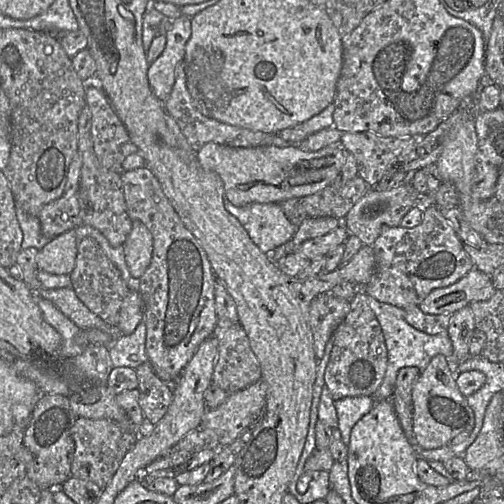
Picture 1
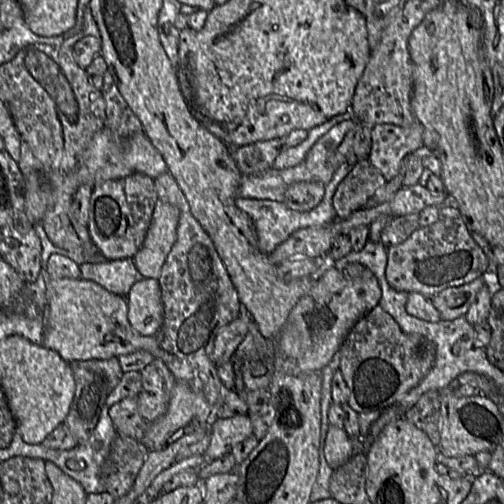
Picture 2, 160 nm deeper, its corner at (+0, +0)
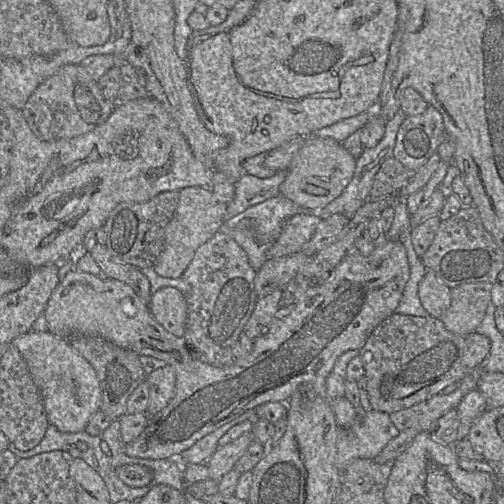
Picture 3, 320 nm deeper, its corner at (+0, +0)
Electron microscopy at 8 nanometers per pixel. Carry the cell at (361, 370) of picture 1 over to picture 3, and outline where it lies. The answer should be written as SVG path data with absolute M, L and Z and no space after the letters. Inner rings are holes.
M397 312L393 313L385 320L383 320L373 330L373 332L367 338L365 345L359 350L358 356L361 358L362 364L365 369L365 375L364 375L365 387L369 397L369 401L371 403L372 410L384 412L387 414L392 414L397 411L410 408L437 394L441 394L446 387L460 382L466 375L472 372L474 369L476 369L481 364L481 361L483 361L488 356L490 352L490 348L491 348L491 341L488 337L484 335L480 335L476 332L465 336L454 334L445 328L440 318L434 318L432 316L429 318L424 318L424 317L402 315Z

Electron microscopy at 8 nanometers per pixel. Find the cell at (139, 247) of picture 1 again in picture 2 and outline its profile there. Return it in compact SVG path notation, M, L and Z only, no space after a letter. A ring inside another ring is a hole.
M157 201L143 245L132 258L137 270L145 278L159 278L177 239L179 215L177 207Z

